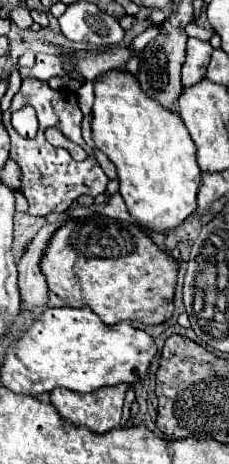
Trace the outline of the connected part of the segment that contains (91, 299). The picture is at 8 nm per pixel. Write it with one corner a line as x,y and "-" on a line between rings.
103,214
67,220
55,230
41,256
41,270
47,278
49,292
57,294
67,306
89,306
103,322
145,322
159,324
173,314
173,292
177,282
177,262
165,254
139,226
115,220

